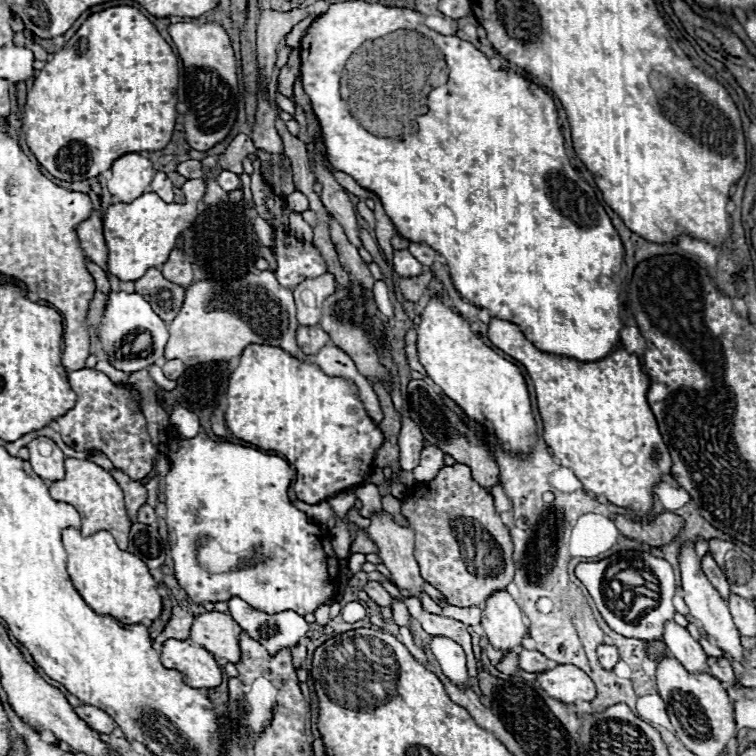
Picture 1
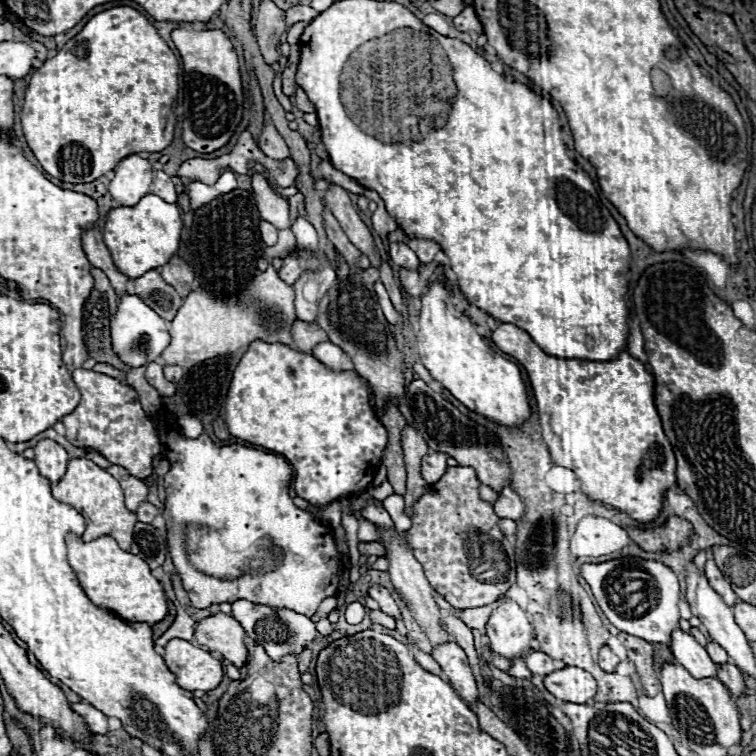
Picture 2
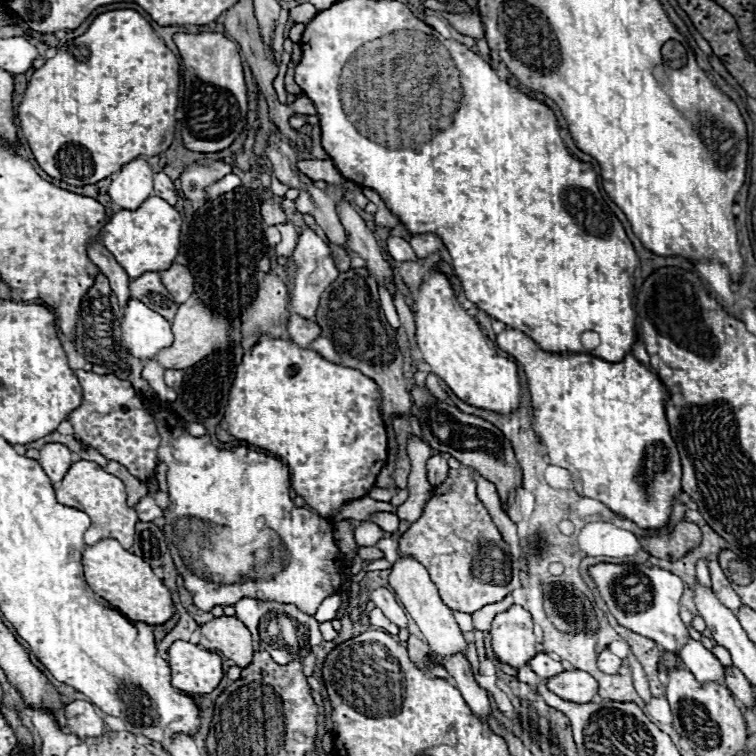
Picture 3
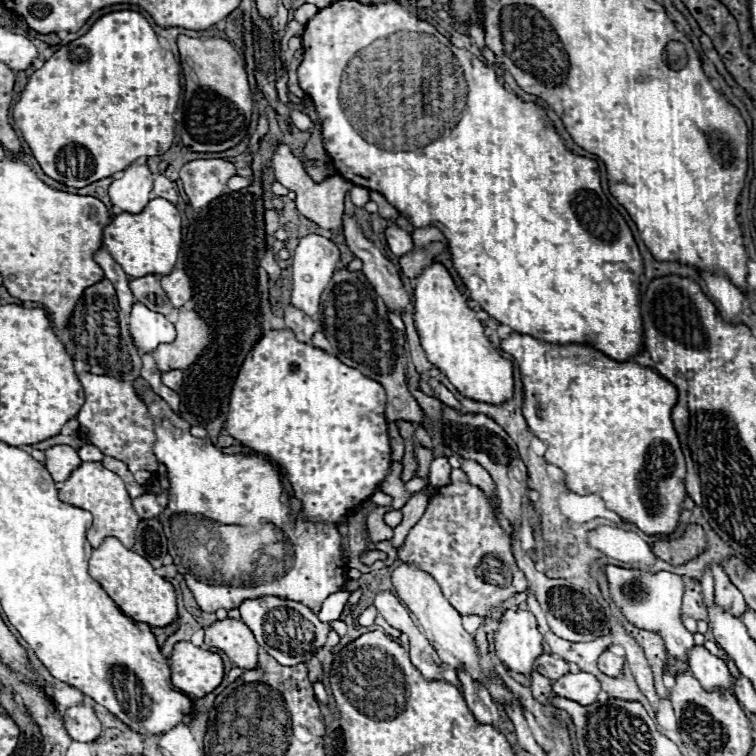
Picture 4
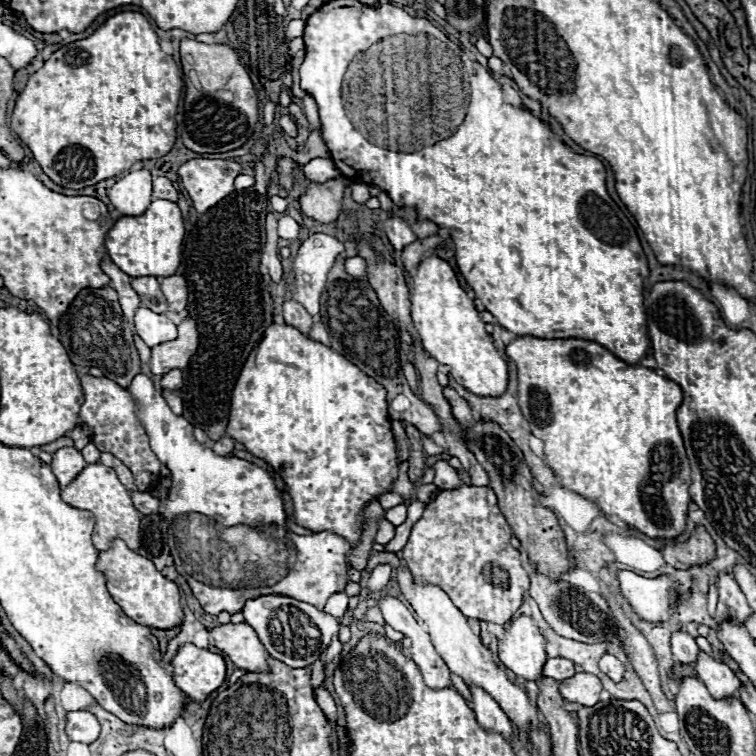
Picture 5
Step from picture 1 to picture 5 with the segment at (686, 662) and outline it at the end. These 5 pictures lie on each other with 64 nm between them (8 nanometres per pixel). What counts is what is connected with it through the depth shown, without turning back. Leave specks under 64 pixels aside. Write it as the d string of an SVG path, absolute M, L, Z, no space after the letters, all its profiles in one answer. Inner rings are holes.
M700 652L700 658L696 662L696 672L698 672L698 680L706 684L708 692L716 700L736 696L738 688L742 686L742 682L736 678L736 674L726 664L720 664L720 662L712 660L704 652Z

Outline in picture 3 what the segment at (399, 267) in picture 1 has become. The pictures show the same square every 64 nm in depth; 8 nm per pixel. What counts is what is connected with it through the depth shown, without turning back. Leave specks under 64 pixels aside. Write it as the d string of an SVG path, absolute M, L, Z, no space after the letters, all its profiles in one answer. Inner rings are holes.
M388 236L388 252L392 254L392 258L396 262L404 262L404 260L416 260L414 250L410 248L410 244L400 238L400 236Z

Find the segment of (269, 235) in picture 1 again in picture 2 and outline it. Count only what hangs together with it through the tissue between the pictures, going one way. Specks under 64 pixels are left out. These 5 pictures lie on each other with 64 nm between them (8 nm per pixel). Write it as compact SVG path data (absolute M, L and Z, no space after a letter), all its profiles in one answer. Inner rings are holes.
M264 220L260 222L260 234L262 234L262 240L266 242L266 246L274 246L278 240L278 228L264 222Z

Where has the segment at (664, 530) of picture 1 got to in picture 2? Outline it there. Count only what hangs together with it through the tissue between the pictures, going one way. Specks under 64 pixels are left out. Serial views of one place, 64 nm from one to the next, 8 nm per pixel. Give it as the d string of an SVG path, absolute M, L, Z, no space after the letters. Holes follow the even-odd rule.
M668 518L664 526L654 530L640 530L640 528L626 528L630 538L644 548L646 552L672 552L678 550L682 544L690 544L690 536L694 528L684 518Z

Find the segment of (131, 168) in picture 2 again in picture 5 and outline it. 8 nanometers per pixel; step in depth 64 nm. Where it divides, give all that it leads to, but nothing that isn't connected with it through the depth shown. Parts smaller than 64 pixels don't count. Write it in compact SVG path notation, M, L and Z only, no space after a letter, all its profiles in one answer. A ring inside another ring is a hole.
M132 170L120 178L110 190L108 198L122 216L140 216L152 200L152 176L148 170Z

